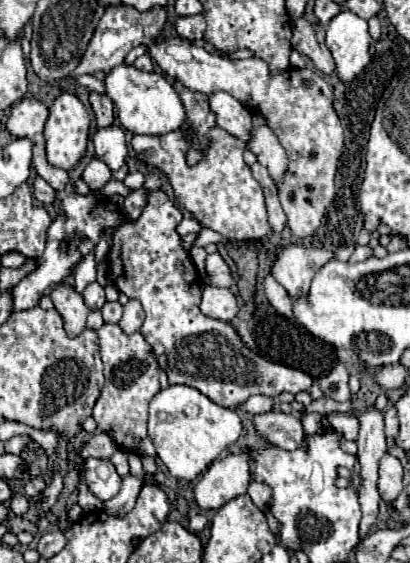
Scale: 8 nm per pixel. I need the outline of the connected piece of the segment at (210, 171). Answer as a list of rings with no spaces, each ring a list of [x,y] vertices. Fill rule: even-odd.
[[[174,81],[174,89],[186,107],[188,113],[186,125],[196,131],[194,137],[210,137],[212,141],[210,149],[206,151],[204,159],[196,167],[188,167],[184,153],[192,145],[192,141],[184,139],[182,131],[158,135],[158,137],[134,135],[132,147],[138,159],[166,173],[176,199],[184,209],[188,209],[194,215],[194,219],[202,227],[214,229],[226,239],[252,239],[252,237],[266,235],[270,231],[270,225],[264,207],[264,193],[260,183],[252,177],[250,167],[242,159],[242,153],[246,151],[246,143],[242,143],[242,139],[234,139],[234,135],[216,127],[214,113],[210,111],[208,97],[204,93],[190,91],[180,81]]]

